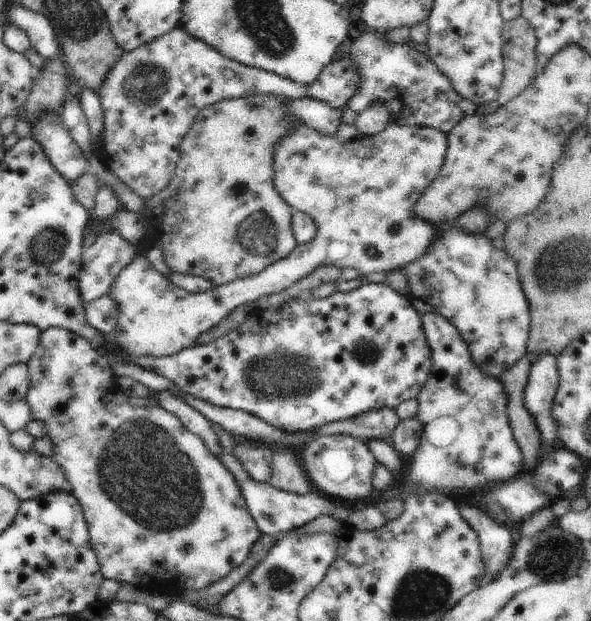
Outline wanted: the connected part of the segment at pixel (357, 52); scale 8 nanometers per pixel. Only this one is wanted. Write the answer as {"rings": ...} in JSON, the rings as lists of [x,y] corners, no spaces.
{"rings":[[[365,33],[362,36],[353,39],[351,44],[350,56],[357,64],[361,76],[361,88],[350,101],[347,102],[347,108],[359,115],[364,112],[371,104],[383,102],[390,113],[389,122],[404,127],[430,127],[444,134],[448,134],[456,124],[476,113],[477,104],[462,98],[450,84],[441,72],[438,72],[435,63],[433,63],[424,53],[419,53],[414,48],[396,43],[386,43],[383,34]]]}

